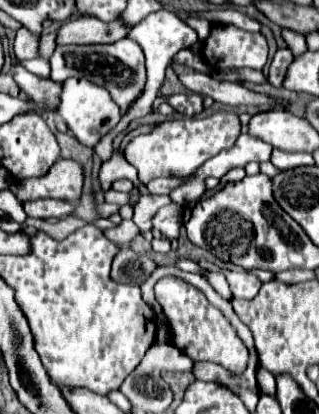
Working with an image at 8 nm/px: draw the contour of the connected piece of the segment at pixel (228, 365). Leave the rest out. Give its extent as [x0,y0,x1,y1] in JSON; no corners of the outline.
[156,276,248,375]

